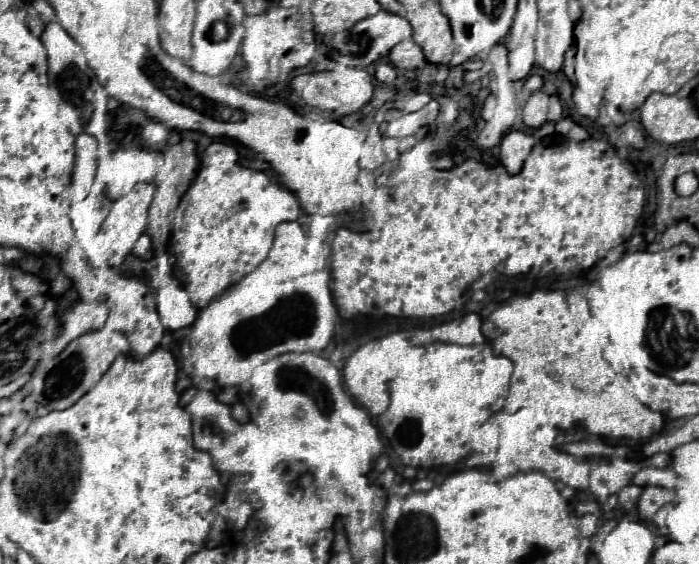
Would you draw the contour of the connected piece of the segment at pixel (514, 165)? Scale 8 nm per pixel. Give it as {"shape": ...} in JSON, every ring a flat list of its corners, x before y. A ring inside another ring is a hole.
{"shape":[[511,131,501,141,501,153,499,159,505,165,505,169,515,175,521,171,527,155,535,147,535,137,525,131]]}

